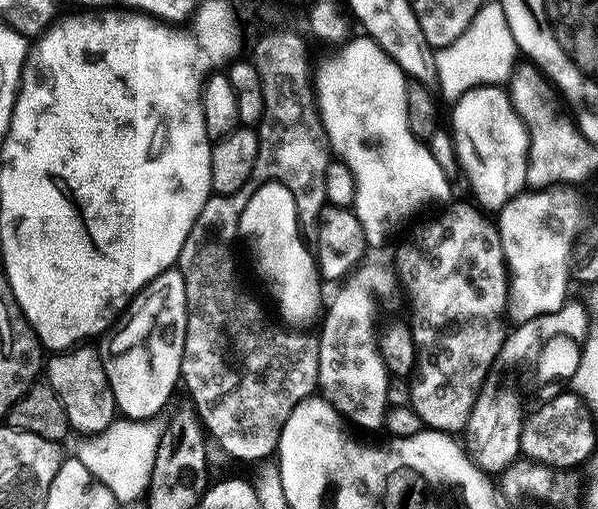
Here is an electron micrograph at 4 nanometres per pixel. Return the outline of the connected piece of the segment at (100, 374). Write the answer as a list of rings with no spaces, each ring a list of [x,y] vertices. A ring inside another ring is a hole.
[[[77,346],[67,352],[49,355],[46,360],[46,383],[54,390],[54,394],[58,394],[62,410],[66,410],[69,429],[73,433],[84,432],[80,434],[85,437],[95,436],[97,432],[106,430],[106,426],[110,426],[118,416],[100,353],[95,347],[88,347],[92,346]]]

